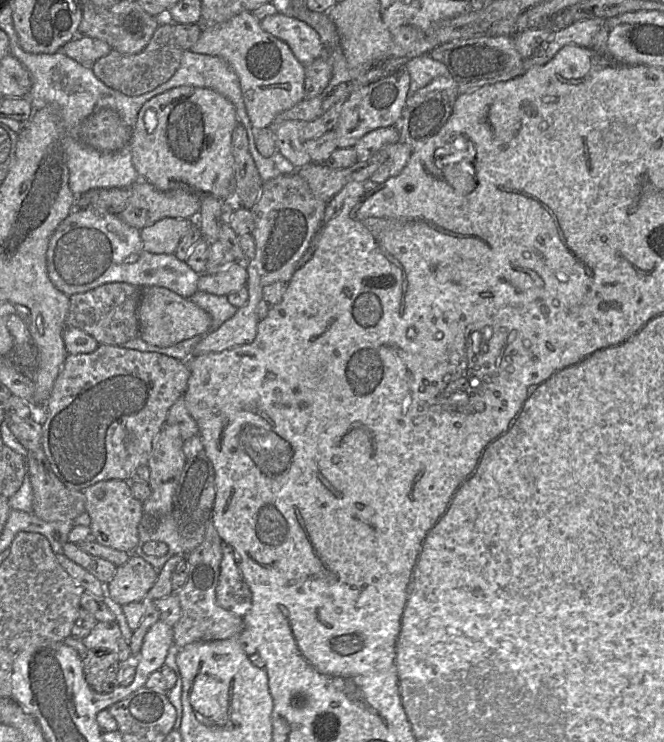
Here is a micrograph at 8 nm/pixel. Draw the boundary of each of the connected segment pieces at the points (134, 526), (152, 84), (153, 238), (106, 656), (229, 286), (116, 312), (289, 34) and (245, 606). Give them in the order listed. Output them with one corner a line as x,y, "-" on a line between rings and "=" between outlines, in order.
111,479
95,483
83,491
85,495
85,511
90,515
89,526
96,542
134,554
138,545
138,527
143,516
143,503
136,499
131,491
130,482
=
174,23
159,25
149,44
139,53
126,55
112,49
91,67
106,86
130,97
150,92
167,82
180,66
183,50
174,36
=
164,218
140,230
144,247
152,253
173,254
195,219
=
97,648
83,655
83,671
90,688
98,694
108,694
121,686
124,664
116,653
=
236,261
217,273
200,274
198,291
227,296
246,285
248,272
246,262
=
122,282
102,285
84,293
70,296
66,318
68,326
79,328
93,336
101,345
121,346
139,337
138,305
141,287
=
278,12
265,17
260,25
265,32
285,42
304,65
324,54
325,48
318,32
293,16
=
222,542
216,600
222,608
241,618
247,614
252,603
252,593
240,572
237,554
233,547
225,542

